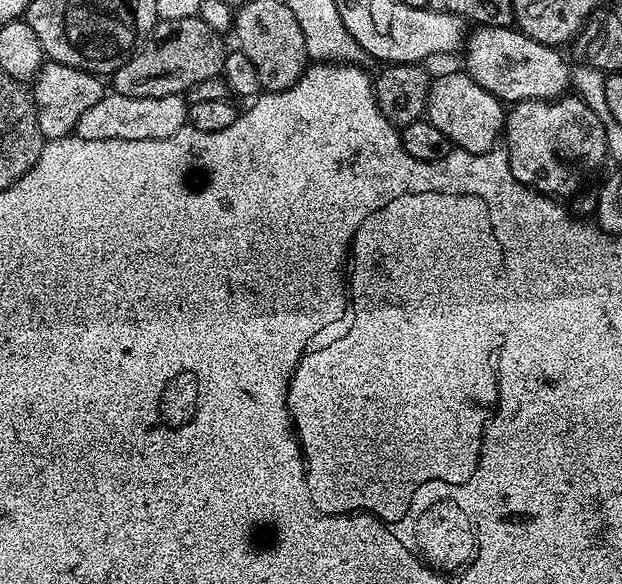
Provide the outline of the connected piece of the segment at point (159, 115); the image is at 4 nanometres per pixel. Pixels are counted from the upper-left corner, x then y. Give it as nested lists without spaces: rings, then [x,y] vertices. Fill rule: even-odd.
[[[105,93],[97,105],[93,105],[81,121],[77,121],[74,134],[85,141],[149,141],[173,137],[182,127],[188,126],[189,104],[183,95],[165,97],[125,97]]]

